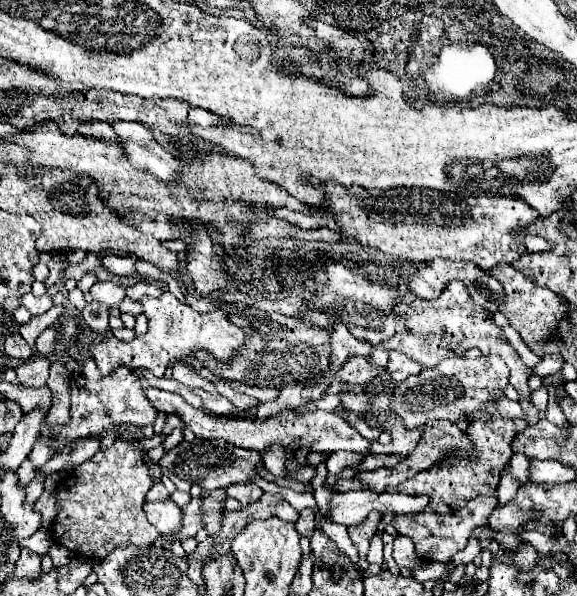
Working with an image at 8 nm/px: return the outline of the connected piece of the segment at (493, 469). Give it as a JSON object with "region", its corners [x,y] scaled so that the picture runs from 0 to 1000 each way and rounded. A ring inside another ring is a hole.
{"region":[[[856,703],[856,706],[821,706],[804,723],[818,743],[821,760],[828,760],[821,770],[769,770],[759,780],[738,787],[735,794],[724,794],[718,804],[700,807],[697,814],[683,817],[690,827],[704,831],[742,831],[745,851],[756,857],[759,847],[776,847],[780,854],[801,854],[815,837],[825,831],[860,831],[860,817],[867,807],[867,794],[873,780],[887,767],[887,737],[894,733],[891,706],[887,703]]]}

